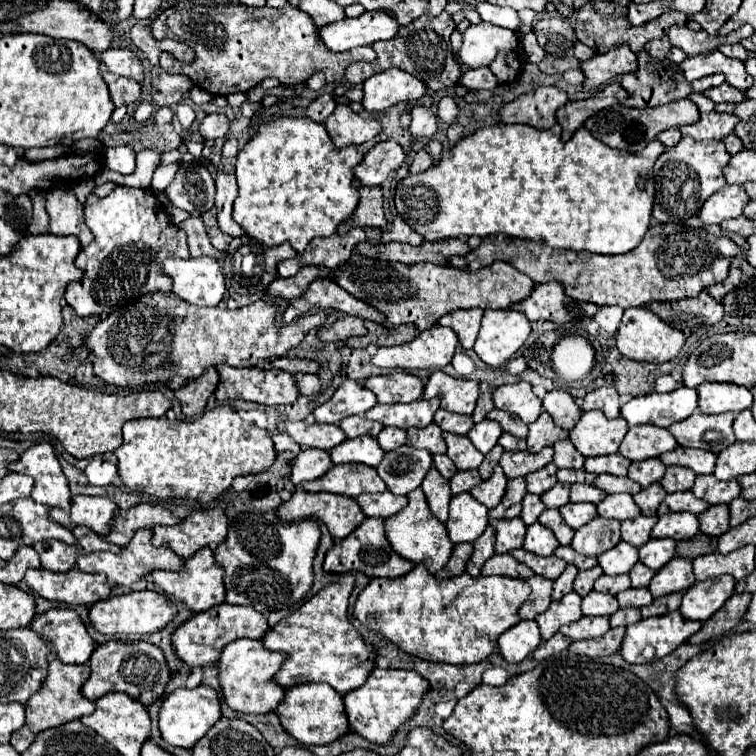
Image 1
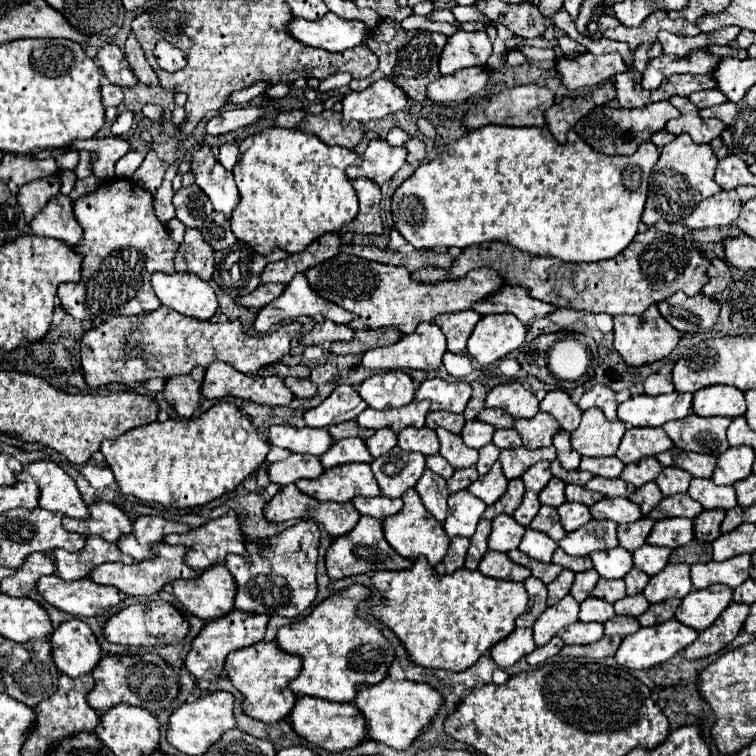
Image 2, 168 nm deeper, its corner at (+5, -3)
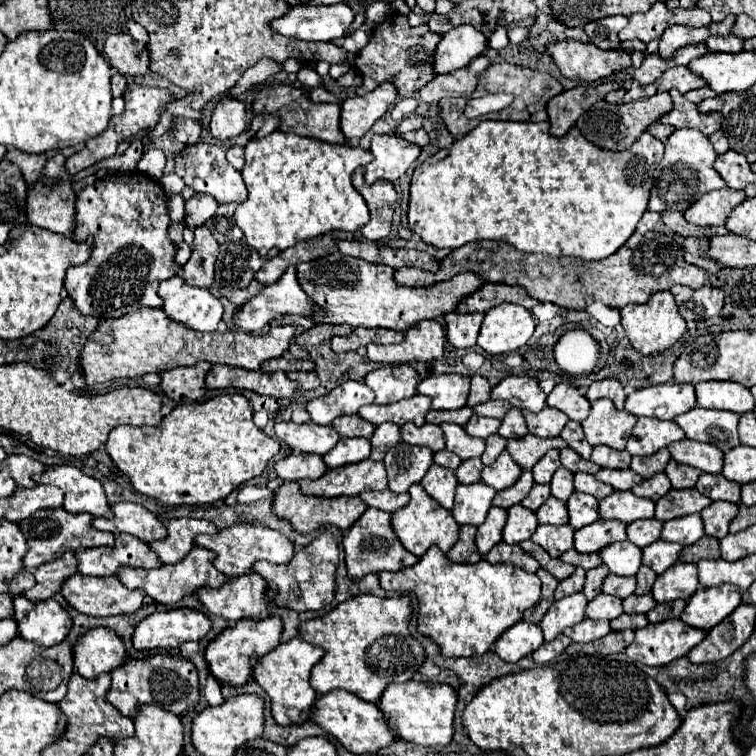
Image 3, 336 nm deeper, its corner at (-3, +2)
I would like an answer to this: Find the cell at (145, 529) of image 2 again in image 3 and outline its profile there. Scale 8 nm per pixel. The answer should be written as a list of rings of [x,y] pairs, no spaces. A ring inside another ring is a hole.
[[[169,519],[165,521],[165,529],[169,531],[165,539],[149,543],[149,547],[153,547],[153,551],[161,559],[161,563],[181,561],[195,545],[195,535],[217,533],[217,527],[205,519]]]

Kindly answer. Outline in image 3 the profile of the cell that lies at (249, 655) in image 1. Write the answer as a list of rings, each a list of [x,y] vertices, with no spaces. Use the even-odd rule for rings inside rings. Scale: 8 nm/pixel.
[[[299,637],[279,643],[273,651],[263,655],[253,665],[253,679],[265,689],[265,693],[271,699],[271,715],[279,725],[293,725],[303,723],[309,719],[309,709],[317,699],[315,689],[309,685],[309,673],[311,667],[317,663],[317,659],[323,657],[323,649],[315,647]]]

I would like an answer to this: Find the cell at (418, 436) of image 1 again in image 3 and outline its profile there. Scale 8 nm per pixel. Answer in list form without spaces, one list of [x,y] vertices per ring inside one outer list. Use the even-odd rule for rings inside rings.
[[[405,423],[401,427],[401,437],[411,445],[423,445],[423,447],[429,447],[431,451],[445,449],[445,437],[439,425],[425,423],[423,427],[417,427],[415,423]]]

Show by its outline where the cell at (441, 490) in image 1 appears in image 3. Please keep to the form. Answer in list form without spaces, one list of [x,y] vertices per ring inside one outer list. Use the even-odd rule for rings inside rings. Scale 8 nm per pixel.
[[[431,465],[427,475],[421,481],[423,489],[445,509],[453,509],[453,495],[457,487],[457,477],[455,471],[441,467],[441,465]]]

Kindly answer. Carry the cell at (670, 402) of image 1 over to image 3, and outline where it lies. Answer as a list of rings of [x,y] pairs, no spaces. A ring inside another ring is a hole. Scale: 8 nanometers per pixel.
[[[665,383],[633,391],[625,401],[625,411],[635,417],[675,419],[695,407],[695,387]]]

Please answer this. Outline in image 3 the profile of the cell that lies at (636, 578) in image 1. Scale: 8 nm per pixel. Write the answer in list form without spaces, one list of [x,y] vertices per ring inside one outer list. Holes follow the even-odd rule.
[[[641,565],[641,569],[637,571],[637,595],[645,595],[645,593],[649,593],[651,591],[651,585],[655,583],[655,573],[647,567],[647,565]]]

